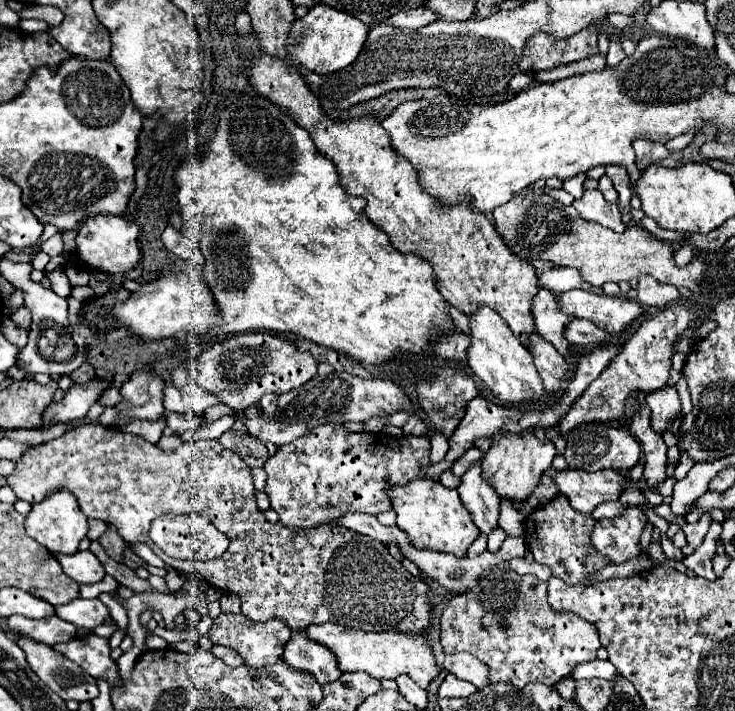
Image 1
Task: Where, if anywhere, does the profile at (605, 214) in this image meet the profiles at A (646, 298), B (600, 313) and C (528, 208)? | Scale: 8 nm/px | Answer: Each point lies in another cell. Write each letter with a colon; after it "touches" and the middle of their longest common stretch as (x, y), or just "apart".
A: apart
B: apart
C: touches (596, 222)

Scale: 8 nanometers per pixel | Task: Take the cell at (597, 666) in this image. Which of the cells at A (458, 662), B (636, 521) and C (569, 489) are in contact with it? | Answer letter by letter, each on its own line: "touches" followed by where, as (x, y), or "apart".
A: apart
B: apart
C: apart

